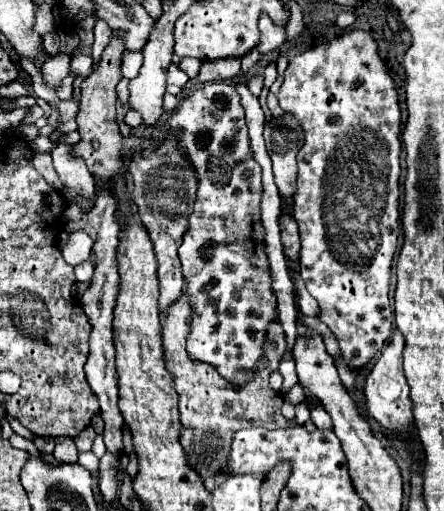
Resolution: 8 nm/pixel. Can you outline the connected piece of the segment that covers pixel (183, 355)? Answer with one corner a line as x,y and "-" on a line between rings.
181,294
175,300
175,304
167,308
163,316
163,346
165,346
167,368
175,376
181,424
185,428
195,428
195,436
193,436
195,452
189,454
189,464
193,464
193,468
203,476
203,482
213,484
213,476
219,472
217,466
221,466
227,458
233,432
251,426
261,426
267,430
287,428
291,424
295,426
295,420
289,422
281,414
283,396
269,386
269,374
277,370
277,364
287,344
285,344
283,326
279,320
275,320
269,326
269,336
265,336
265,356
257,360
257,372
253,372
253,380
249,380
245,388
233,388
213,366
201,364
197,360
189,360
189,354
185,352
185,336
189,334
189,316
191,316
189,298

